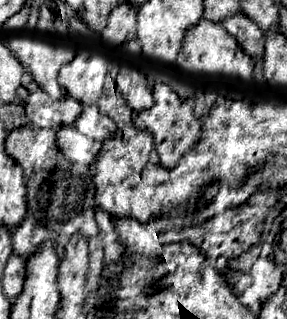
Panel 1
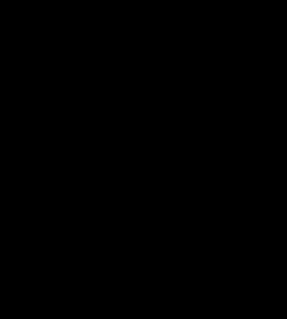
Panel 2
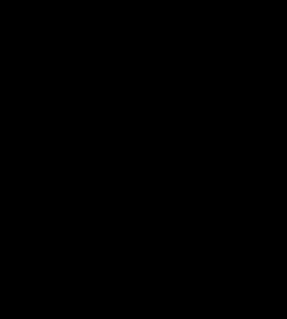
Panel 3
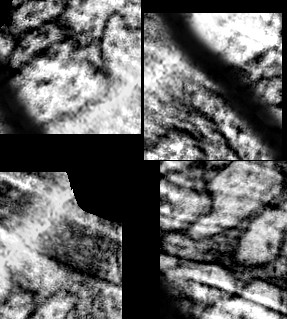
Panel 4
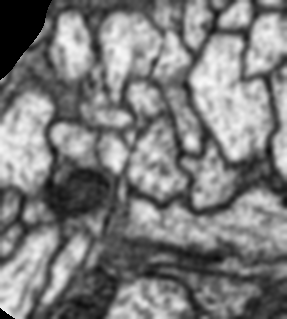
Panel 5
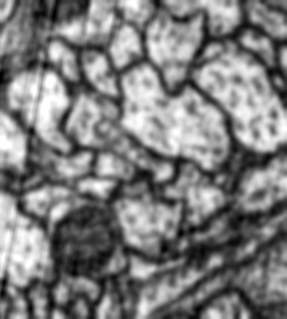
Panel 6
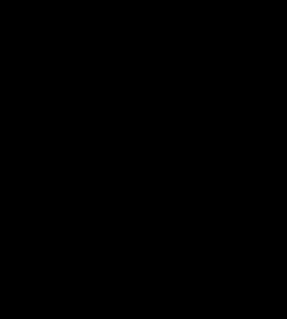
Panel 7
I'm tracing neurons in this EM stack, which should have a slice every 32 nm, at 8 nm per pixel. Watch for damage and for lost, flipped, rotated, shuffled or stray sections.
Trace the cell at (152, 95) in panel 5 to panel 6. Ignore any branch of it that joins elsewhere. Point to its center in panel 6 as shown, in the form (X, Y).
(108, 164)

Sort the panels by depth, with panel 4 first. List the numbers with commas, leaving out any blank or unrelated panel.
4, 6, 1, 5

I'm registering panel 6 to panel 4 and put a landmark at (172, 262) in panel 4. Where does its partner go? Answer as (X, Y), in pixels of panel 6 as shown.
(85, 186)

